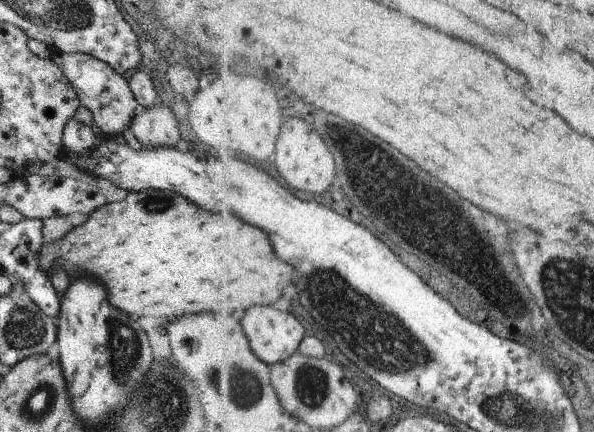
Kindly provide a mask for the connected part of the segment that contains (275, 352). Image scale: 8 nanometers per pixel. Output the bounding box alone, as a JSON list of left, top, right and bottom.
[240,306,306,366]

